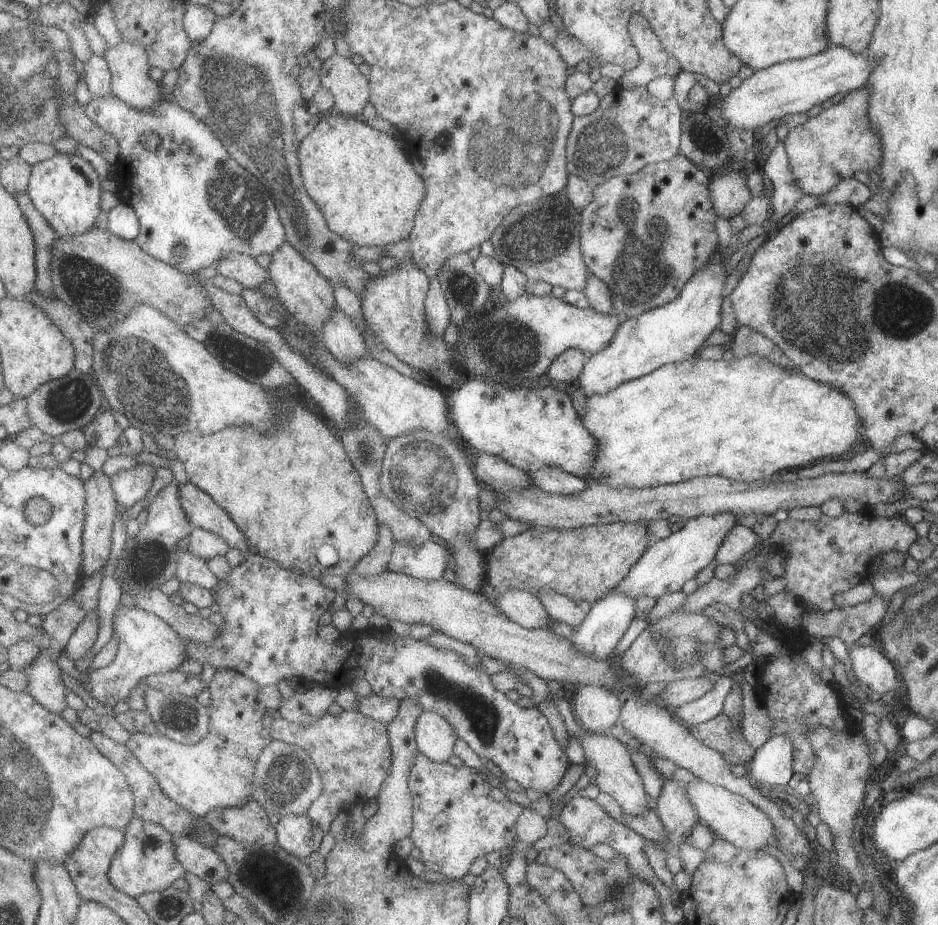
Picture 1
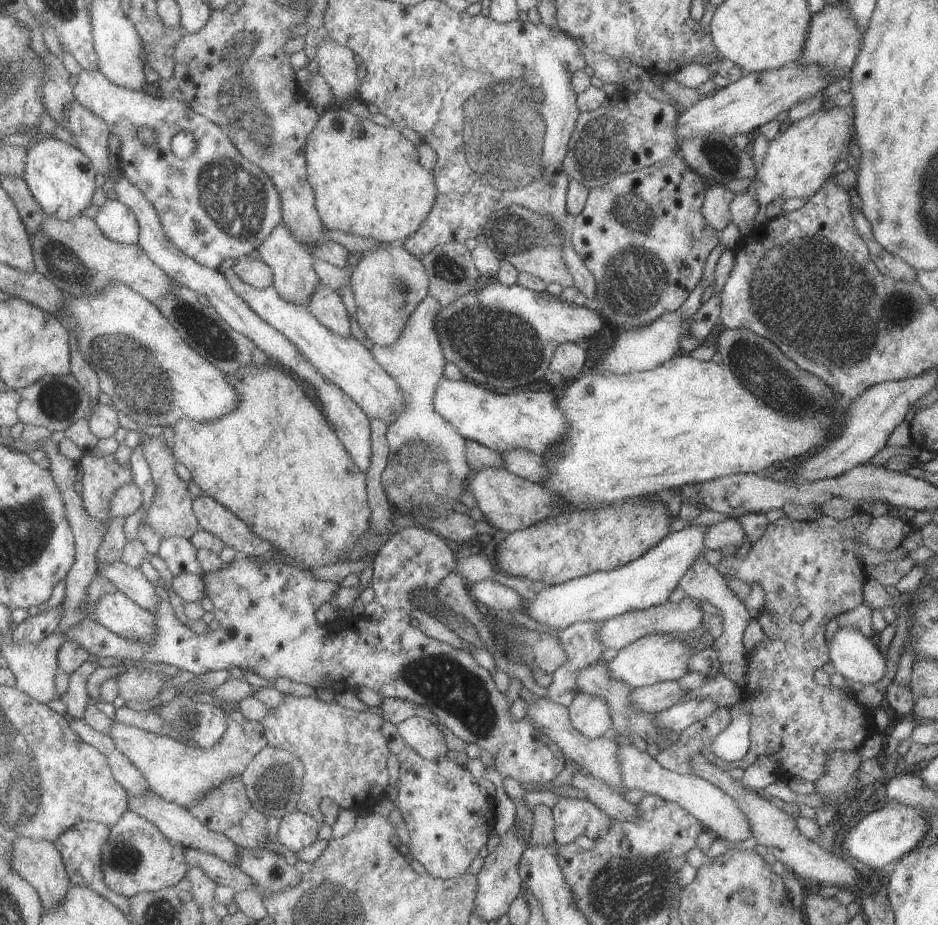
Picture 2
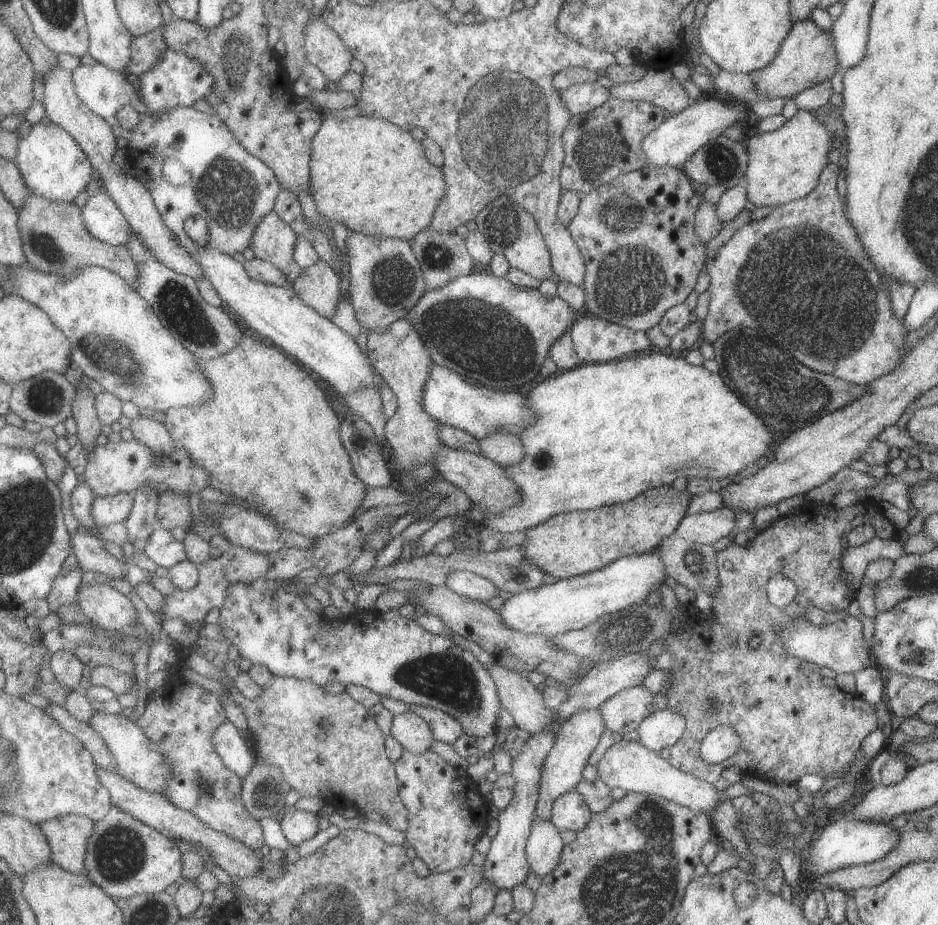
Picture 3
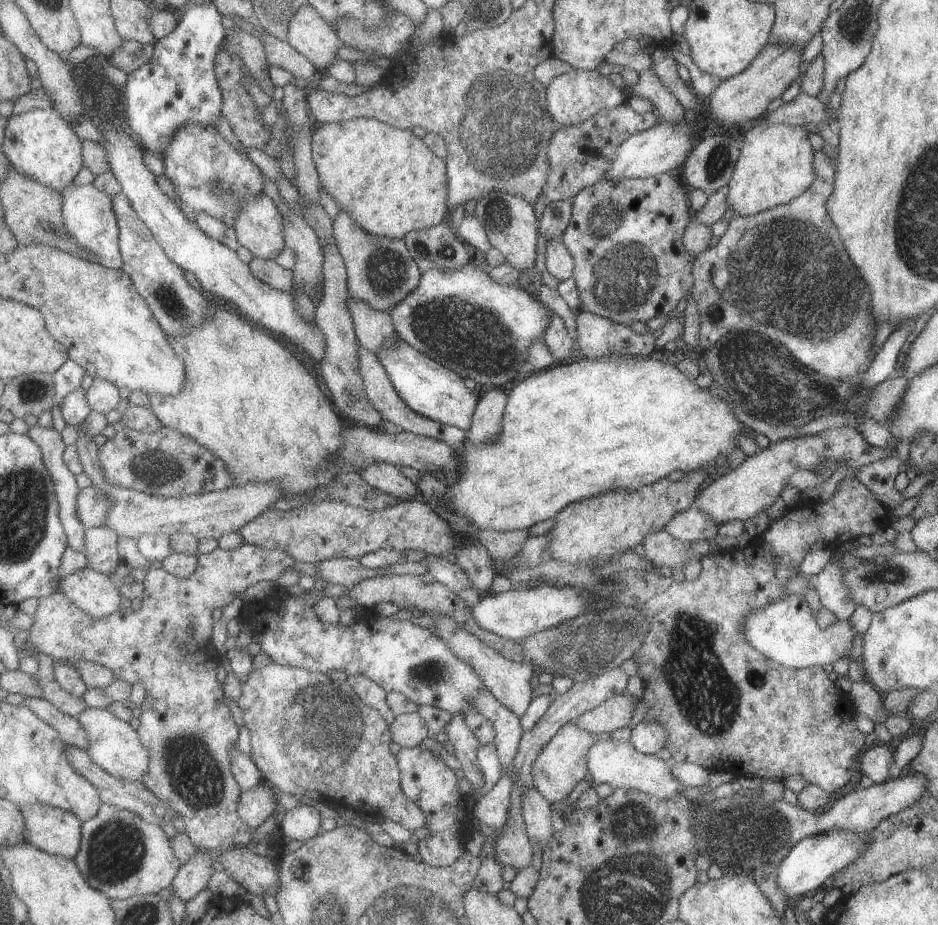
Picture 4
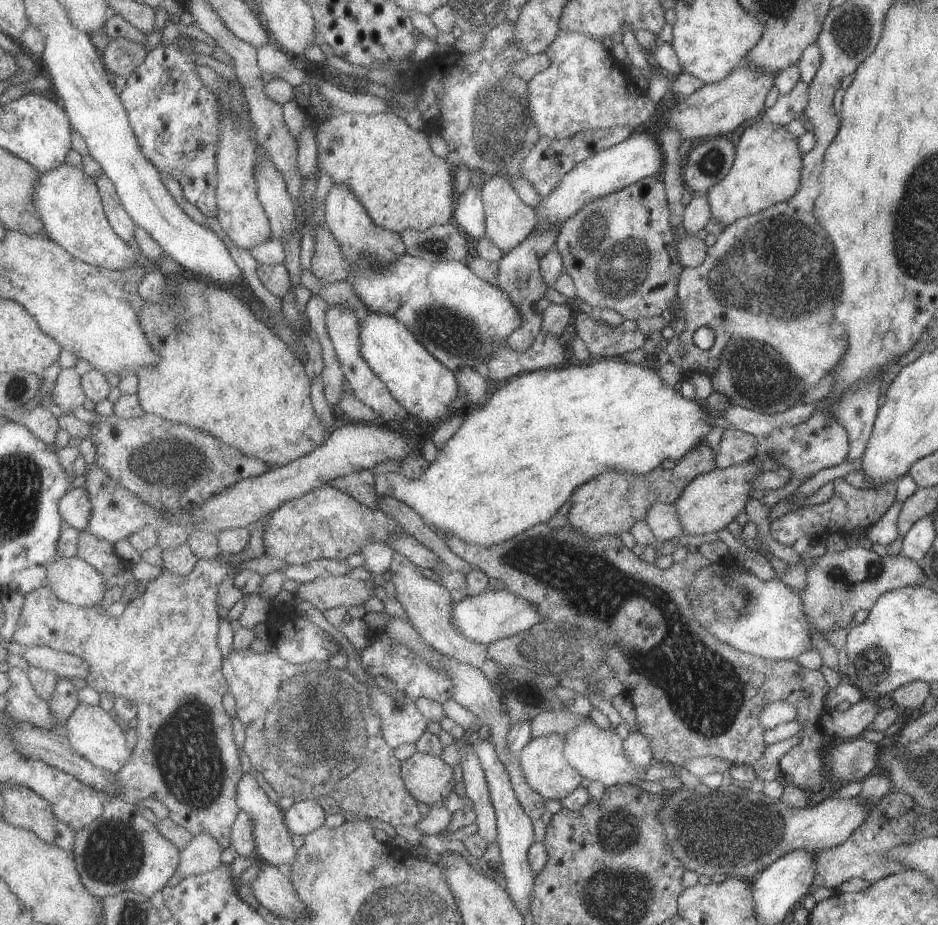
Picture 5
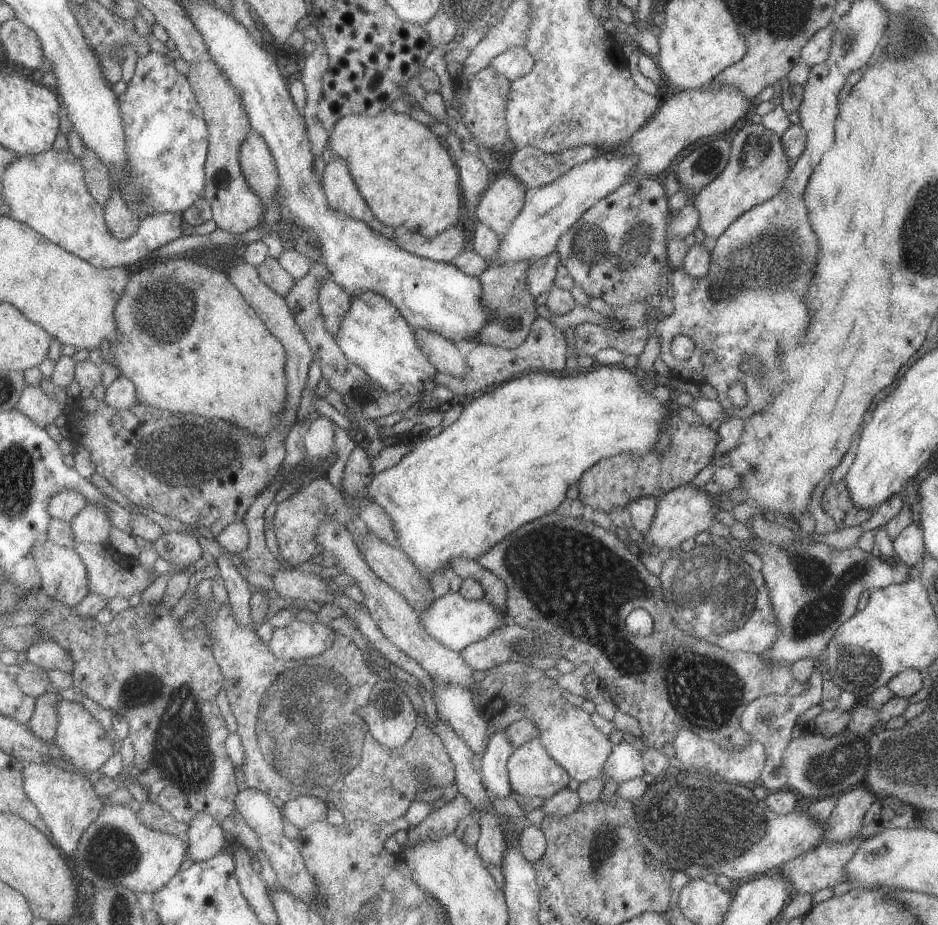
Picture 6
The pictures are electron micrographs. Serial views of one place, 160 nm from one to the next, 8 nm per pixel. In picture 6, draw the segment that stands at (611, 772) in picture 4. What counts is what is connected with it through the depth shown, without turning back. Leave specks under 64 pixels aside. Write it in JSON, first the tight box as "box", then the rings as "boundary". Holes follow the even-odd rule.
{"box":[476,662,613,783],"boundary":[[[510,662],[486,670],[485,678],[476,684],[483,689],[480,693],[484,707],[480,714],[487,720],[489,733],[504,731],[514,721],[531,720],[540,729],[538,737],[548,754],[568,774],[580,783],[590,779],[602,779],[605,762],[612,754],[613,744],[590,719],[590,715],[562,697],[562,687],[556,679],[546,676],[543,670]]]}

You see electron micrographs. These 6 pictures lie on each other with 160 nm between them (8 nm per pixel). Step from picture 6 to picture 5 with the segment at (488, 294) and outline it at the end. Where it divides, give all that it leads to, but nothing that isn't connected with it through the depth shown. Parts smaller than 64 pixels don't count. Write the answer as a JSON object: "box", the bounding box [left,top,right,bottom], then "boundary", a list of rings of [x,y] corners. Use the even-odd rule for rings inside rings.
{"box":[496,227,559,353],"boundary":[[[550,227],[541,231],[532,231],[516,248],[506,253],[498,262],[498,284],[496,286],[508,293],[510,300],[520,309],[523,316],[521,327],[510,334],[507,340],[507,346],[519,353],[526,352],[542,330],[543,316],[538,313],[536,302],[544,298],[549,286],[542,278],[541,258],[556,247],[558,230],[559,228]]]}

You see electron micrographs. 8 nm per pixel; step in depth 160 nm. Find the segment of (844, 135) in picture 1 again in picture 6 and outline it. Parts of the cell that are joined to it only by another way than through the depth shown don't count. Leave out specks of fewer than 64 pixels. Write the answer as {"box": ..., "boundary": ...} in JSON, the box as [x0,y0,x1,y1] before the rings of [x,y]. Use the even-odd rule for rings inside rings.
{"box":[694,122,793,238],"boundary":[[[748,122],[731,142],[731,155],[726,168],[701,191],[694,193],[694,206],[697,208],[700,219],[699,226],[706,236],[718,238],[744,212],[761,205],[763,202],[775,197],[785,185],[786,177],[793,169],[793,161],[786,156],[781,136],[768,130],[762,123]]]}

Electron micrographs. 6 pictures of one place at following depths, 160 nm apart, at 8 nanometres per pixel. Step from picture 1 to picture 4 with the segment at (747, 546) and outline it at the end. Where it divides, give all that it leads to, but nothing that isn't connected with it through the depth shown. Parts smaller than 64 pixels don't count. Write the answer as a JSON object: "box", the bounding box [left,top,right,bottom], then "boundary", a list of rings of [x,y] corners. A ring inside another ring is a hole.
{"box":[663,506,719,546],"boundary":[[[694,506],[672,516],[663,530],[670,536],[694,546],[701,545],[710,538],[716,539],[719,534],[718,524]]]}

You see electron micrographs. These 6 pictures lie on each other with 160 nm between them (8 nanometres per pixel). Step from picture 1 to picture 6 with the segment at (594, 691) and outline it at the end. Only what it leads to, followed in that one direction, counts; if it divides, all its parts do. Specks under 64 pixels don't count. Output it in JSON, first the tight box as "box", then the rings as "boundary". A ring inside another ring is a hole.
{"box":[507,737,570,798],"boundary":[[[536,737],[523,745],[515,748],[511,754],[507,764],[509,770],[509,779],[513,792],[517,792],[522,796],[540,796],[540,798],[548,798],[554,796],[557,792],[568,787],[570,775],[554,760]]]}

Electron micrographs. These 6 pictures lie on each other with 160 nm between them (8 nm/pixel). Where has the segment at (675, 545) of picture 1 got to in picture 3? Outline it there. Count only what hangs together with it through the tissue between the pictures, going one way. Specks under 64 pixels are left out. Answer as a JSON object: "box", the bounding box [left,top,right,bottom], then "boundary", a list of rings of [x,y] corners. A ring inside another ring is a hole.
{"box":[496,550,669,637],"boundary":[[[654,550],[642,555],[622,557],[600,570],[561,579],[549,586],[543,585],[505,596],[506,602],[496,612],[500,614],[500,620],[516,632],[546,637],[557,636],[584,629],[606,614],[646,604],[648,592],[660,592],[660,584],[665,582],[667,576],[669,575],[664,570],[664,562],[660,554]]]}

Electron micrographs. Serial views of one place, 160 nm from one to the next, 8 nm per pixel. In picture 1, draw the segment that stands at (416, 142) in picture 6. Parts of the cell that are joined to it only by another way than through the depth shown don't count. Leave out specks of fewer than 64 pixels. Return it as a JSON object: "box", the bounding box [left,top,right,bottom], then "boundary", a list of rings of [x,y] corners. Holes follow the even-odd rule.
{"box":[298,113,426,247],"boundary":[[[329,113],[321,115],[316,127],[302,140],[298,159],[306,192],[332,232],[357,246],[384,247],[409,239],[418,208],[426,196],[426,184],[416,174],[396,137],[371,128],[362,117]]]}

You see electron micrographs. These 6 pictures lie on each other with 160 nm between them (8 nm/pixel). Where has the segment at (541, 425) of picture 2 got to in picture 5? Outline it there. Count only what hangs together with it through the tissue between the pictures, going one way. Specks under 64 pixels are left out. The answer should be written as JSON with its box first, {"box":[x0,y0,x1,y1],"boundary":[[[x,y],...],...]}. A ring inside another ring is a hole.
{"box":[360,312,461,427],"boundary":[[[369,312],[367,319],[361,324],[360,331],[361,355],[368,366],[380,377],[380,380],[388,387],[392,396],[412,415],[420,420],[426,420],[430,427],[445,421],[454,414],[450,406],[452,402],[461,395],[460,386],[455,374],[445,367],[439,360],[436,360],[423,346],[416,340],[416,337],[390,315]]]}

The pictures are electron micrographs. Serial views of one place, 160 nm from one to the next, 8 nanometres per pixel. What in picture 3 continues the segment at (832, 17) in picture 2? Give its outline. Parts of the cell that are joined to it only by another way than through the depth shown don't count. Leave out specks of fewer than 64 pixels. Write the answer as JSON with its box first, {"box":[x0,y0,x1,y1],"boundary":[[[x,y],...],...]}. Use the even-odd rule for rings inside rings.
{"box":[749,19,842,100],"boundary":[[[810,19],[795,22],[788,36],[782,40],[776,58],[765,68],[750,72],[749,76],[756,90],[772,100],[780,97],[792,99],[806,88],[831,79],[836,72],[842,71],[832,46],[832,34],[830,31],[824,32]]]}

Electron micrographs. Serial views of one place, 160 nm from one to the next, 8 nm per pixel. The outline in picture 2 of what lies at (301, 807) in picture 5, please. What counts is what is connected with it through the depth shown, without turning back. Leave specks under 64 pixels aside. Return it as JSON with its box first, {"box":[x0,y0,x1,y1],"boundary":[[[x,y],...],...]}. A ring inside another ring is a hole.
{"box":[278,811,320,853],"boundary":[[[295,811],[281,819],[278,839],[288,850],[296,853],[320,840],[320,828],[312,816]]]}

